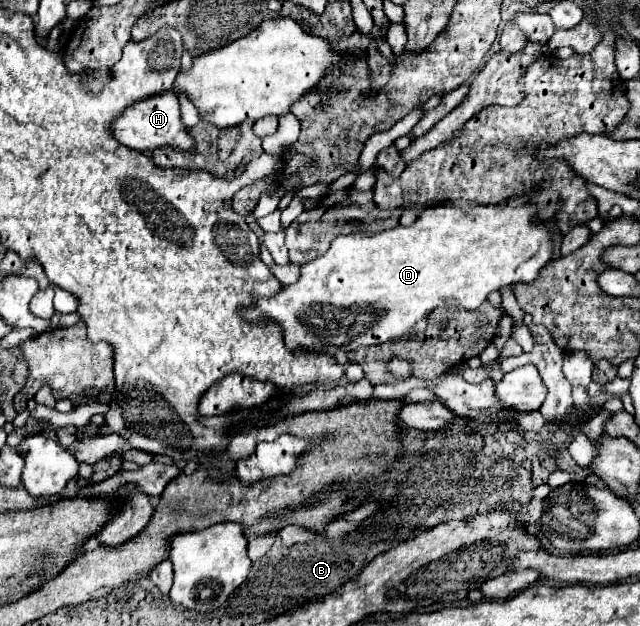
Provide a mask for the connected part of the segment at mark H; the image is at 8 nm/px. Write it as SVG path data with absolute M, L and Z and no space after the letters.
M166 91L162 95L154 95L134 107L128 107L112 125L114 137L136 151L148 153L160 147L176 147L190 151L194 149L194 137L188 133L186 125L182 123L182 113L180 113L180 101L172 91Z

